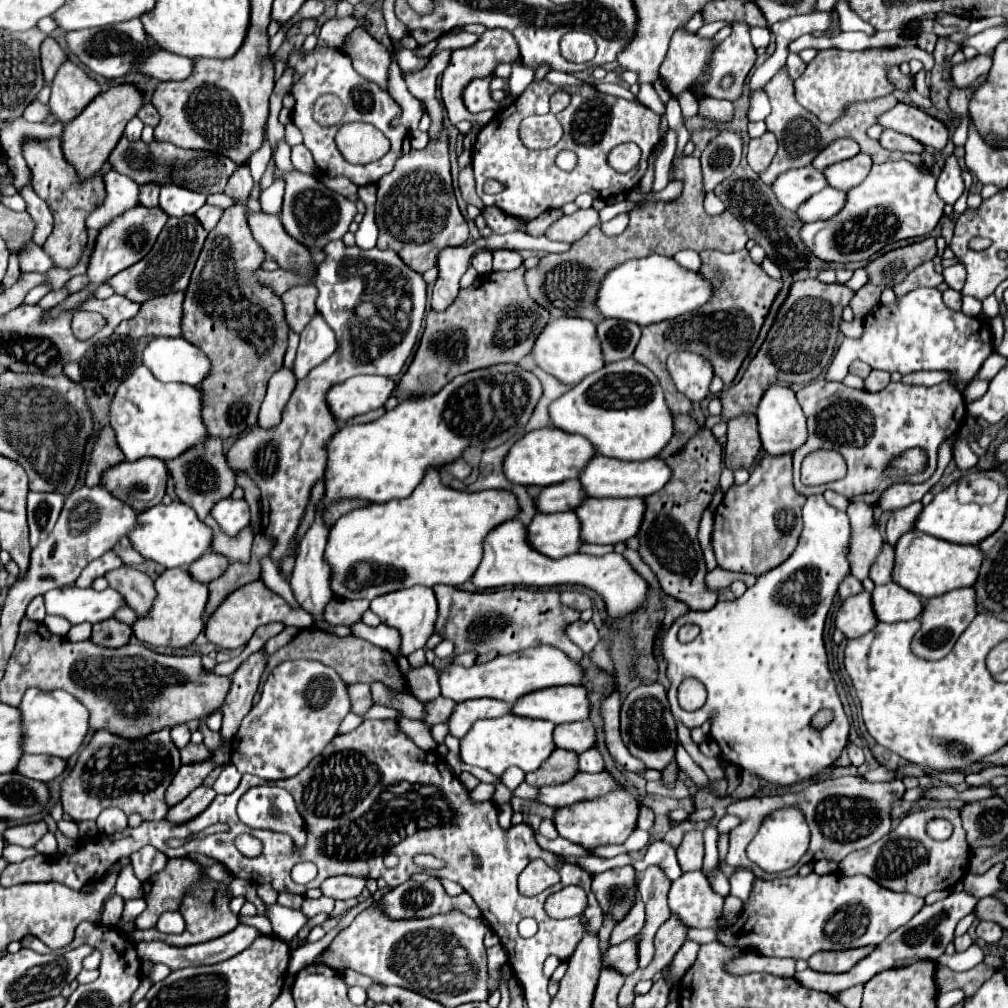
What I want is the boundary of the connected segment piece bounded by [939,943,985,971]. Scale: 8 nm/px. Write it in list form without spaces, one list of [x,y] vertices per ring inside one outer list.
[[[973,943],[967,951],[963,951],[959,955],[943,955],[939,959],[939,963],[941,965],[947,965],[953,971],[967,971],[967,969],[973,969],[975,965],[983,963],[983,957],[985,957],[983,949]]]

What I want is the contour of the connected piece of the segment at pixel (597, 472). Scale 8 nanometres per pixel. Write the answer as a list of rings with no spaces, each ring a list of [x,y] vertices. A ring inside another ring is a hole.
[[[595,455],[579,473],[579,483],[587,497],[647,497],[659,491],[669,477],[671,471],[663,459],[623,463],[619,459],[603,459],[603,455]]]

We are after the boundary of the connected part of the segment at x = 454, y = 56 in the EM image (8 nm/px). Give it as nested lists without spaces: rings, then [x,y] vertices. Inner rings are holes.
[[[489,29],[485,31],[479,41],[471,47],[465,47],[465,49],[457,49],[451,53],[451,59],[449,59],[449,65],[447,69],[443,71],[443,79],[441,79],[441,97],[443,97],[443,103],[445,103],[445,109],[447,109],[447,119],[455,125],[459,121],[469,121],[472,124],[477,123],[480,125],[486,125],[495,117],[495,111],[488,110],[488,114],[471,114],[467,111],[465,103],[463,103],[463,91],[465,87],[477,79],[477,77],[489,77],[493,75],[497,63],[521,63],[519,57],[519,49],[517,42],[513,39],[513,35],[509,31],[503,31],[503,29]]]

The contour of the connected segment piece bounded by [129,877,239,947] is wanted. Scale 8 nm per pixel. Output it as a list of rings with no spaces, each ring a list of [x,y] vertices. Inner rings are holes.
[[[205,877],[205,879],[199,879],[199,883],[195,883],[195,887],[191,887],[185,895],[183,895],[183,901],[179,905],[179,913],[183,915],[185,919],[185,931],[179,933],[179,935],[165,935],[165,933],[159,933],[157,929],[147,929],[147,931],[141,931],[141,929],[133,929],[129,935],[135,943],[139,941],[165,941],[165,943],[171,943],[175,947],[187,947],[187,945],[195,945],[195,943],[205,943],[205,941],[211,941],[211,939],[217,939],[229,931],[233,931],[237,925],[239,925],[239,915],[235,915],[229,907],[229,901],[231,901],[231,895],[227,891],[229,887],[225,883],[219,883],[219,881],[213,881],[211,877]]]

